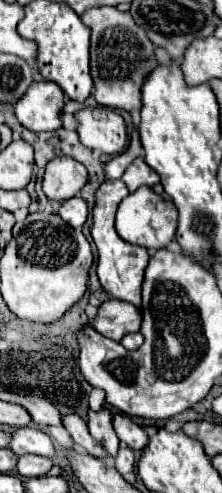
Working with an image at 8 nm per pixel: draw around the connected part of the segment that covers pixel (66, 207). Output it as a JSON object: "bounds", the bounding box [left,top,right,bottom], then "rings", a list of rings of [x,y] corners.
{"bounds":[58,195,88,229],"rings":[[[76,195],[76,197],[72,197],[72,199],[68,199],[68,201],[62,203],[58,215],[60,215],[66,223],[70,223],[74,229],[76,229],[76,227],[82,227],[82,225],[86,223],[86,217],[88,217],[86,201],[84,201],[80,195]]]}

